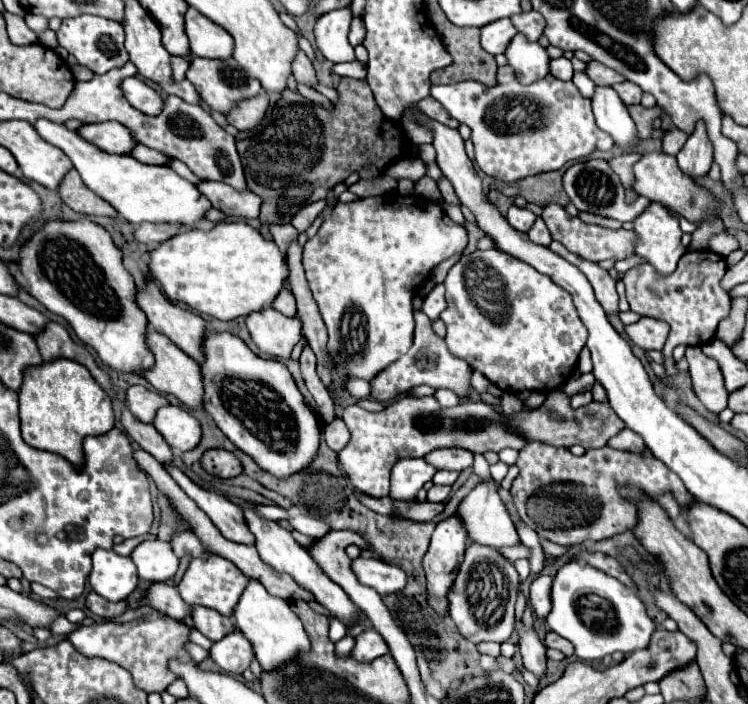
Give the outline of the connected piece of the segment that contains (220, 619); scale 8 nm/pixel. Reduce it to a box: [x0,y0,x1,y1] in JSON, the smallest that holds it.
[192,605,234,643]

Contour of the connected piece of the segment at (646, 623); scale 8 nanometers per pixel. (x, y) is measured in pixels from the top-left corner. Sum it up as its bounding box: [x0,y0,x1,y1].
[546,561,656,661]

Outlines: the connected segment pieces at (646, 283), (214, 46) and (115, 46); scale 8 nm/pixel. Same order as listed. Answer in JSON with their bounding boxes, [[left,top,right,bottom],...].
[[624,249,730,357],[184,7,234,59],[56,15,128,75]]

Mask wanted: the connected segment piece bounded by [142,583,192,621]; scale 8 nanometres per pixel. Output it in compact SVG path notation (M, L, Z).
M152 585L150 591L146 593L146 597L142 597L142 601L146 601L150 607L176 617L176 619L188 619L192 617L192 605L184 603L184 599L180 597L180 593L176 591L176 587L170 585Z

